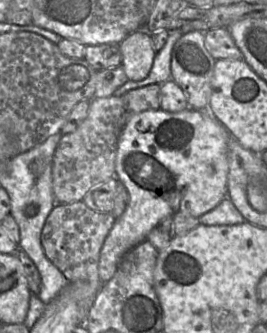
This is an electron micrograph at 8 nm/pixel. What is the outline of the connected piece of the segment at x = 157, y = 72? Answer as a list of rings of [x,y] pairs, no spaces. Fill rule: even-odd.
[[[181,29],[169,31],[168,39],[163,48],[156,52],[153,66],[148,76],[142,80],[129,80],[119,87],[113,95],[122,95],[130,90],[144,87],[150,84],[162,84],[171,79],[171,55],[174,44],[182,36]]]

